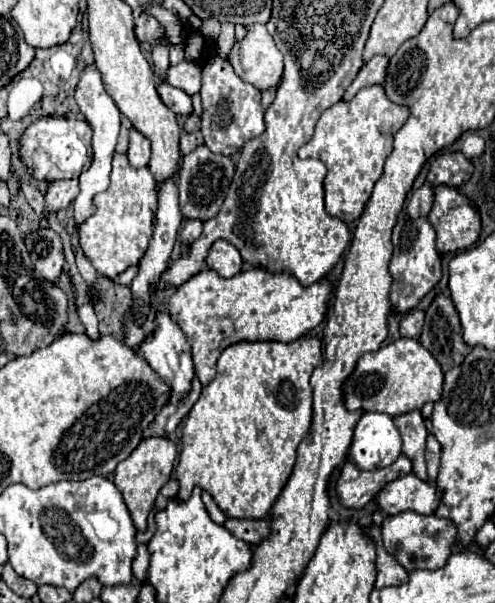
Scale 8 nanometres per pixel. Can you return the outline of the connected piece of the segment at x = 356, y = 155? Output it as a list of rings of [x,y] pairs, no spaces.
[[[381,85],[365,87],[353,101],[339,101],[323,111],[313,139],[299,149],[299,159],[317,157],[327,165],[323,189],[325,209],[331,217],[337,217],[347,225],[359,219],[361,209],[371,197],[373,185],[383,175],[383,163],[393,151],[393,137],[405,123],[405,117],[409,117],[409,109],[393,105],[385,97],[385,89],[381,89]]]

